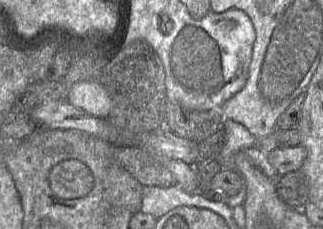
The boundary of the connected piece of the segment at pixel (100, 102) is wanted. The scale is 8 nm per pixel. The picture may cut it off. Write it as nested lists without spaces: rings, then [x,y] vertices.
[[[80,81],[75,83],[67,100],[73,106],[90,115],[107,118],[112,108],[112,99],[98,81]]]

